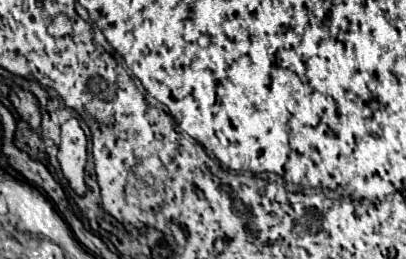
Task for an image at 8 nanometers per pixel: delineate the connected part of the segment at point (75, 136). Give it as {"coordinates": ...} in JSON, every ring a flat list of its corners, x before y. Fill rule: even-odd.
{"coordinates":[[76,117,62,123,62,141,58,145,58,161,70,187,84,195,84,165,86,165,86,135]]}

